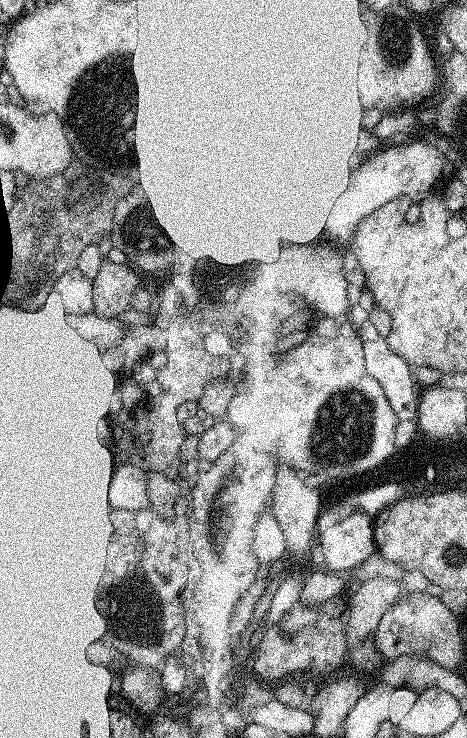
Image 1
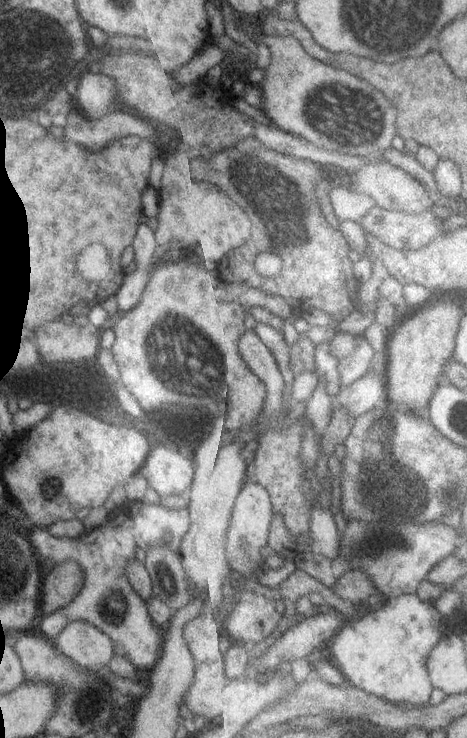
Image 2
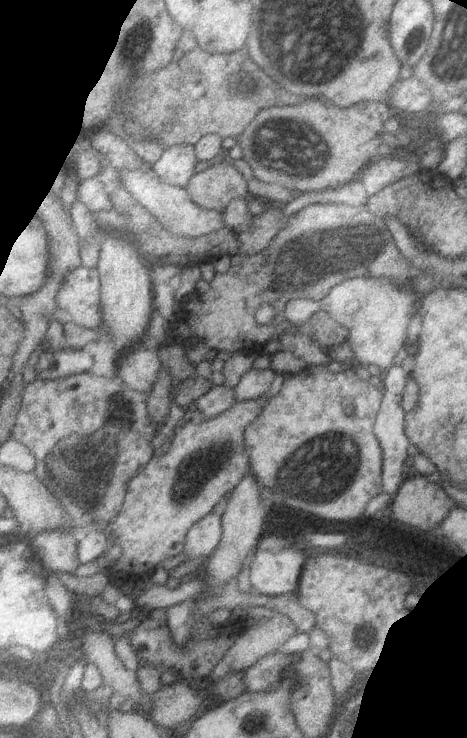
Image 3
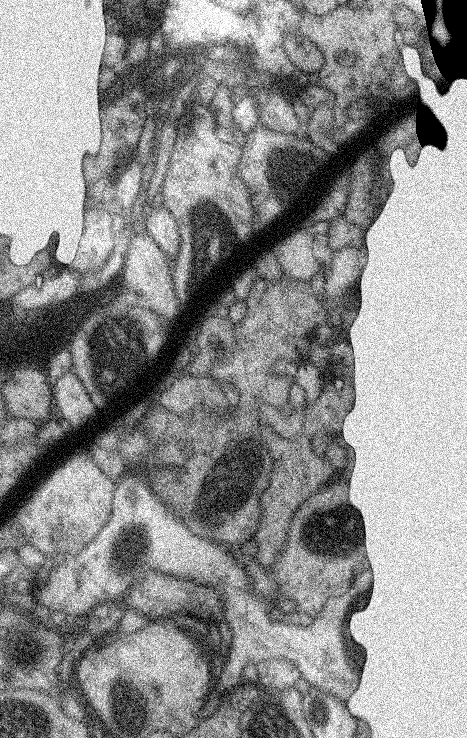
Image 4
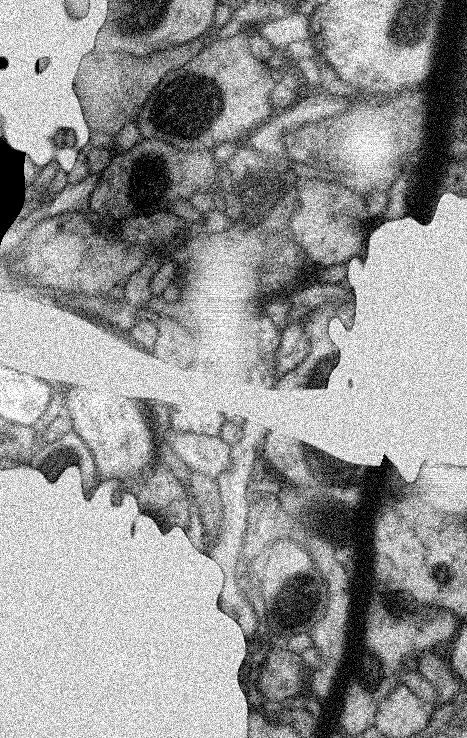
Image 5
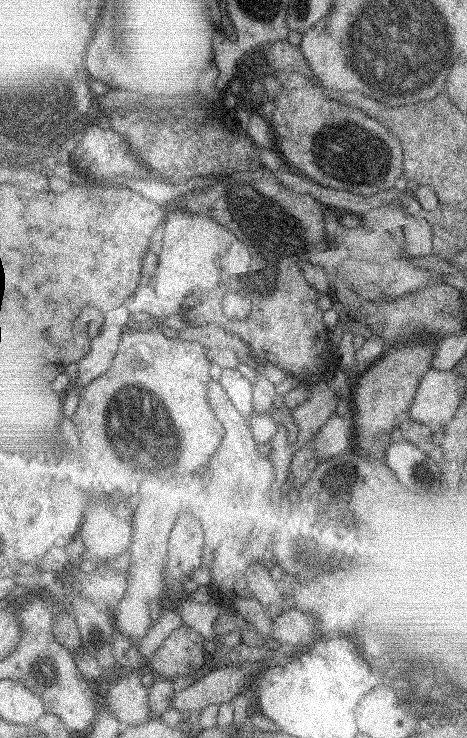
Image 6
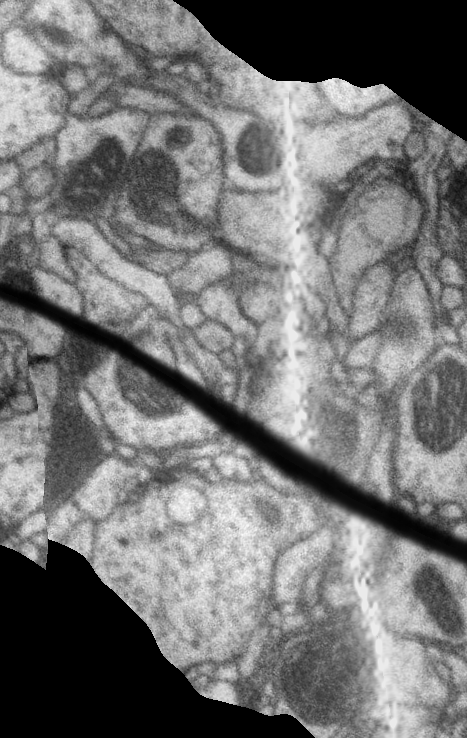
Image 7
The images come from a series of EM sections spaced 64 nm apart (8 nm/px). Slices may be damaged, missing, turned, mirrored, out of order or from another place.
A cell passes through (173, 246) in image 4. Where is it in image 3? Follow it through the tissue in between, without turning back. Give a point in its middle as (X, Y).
(204, 538)

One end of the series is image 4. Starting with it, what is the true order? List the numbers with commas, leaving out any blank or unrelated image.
4, 1, 3, 6, 2, 7, 5

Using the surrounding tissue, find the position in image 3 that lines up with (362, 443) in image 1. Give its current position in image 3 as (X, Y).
(335, 488)

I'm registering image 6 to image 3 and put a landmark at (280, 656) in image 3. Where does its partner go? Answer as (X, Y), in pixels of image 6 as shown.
(58, 602)

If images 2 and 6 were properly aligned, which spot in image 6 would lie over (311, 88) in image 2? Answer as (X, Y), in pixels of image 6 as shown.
(314, 126)

